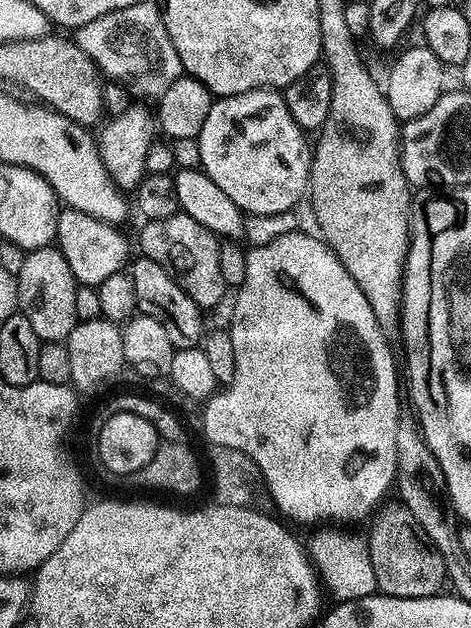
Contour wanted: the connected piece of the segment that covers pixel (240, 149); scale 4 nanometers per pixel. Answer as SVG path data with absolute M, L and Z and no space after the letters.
M276 89L252 90L236 94L230 98L218 97L214 101L203 123L203 128L196 136L201 157L200 169L205 171L231 200L246 215L274 214L287 212L296 207L296 202L306 197L309 185L309 163L311 161L311 142L306 131L295 124L291 112L287 112L284 97Z

